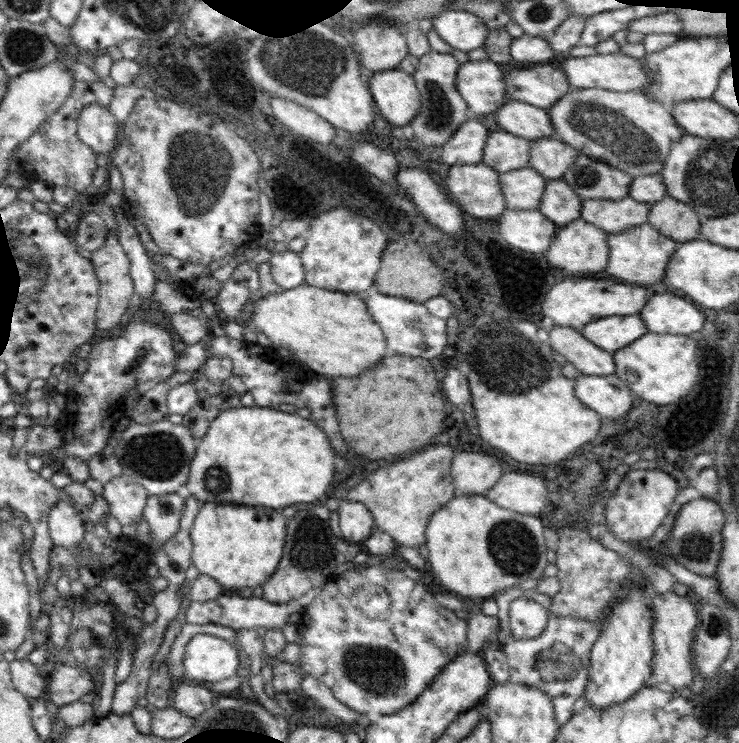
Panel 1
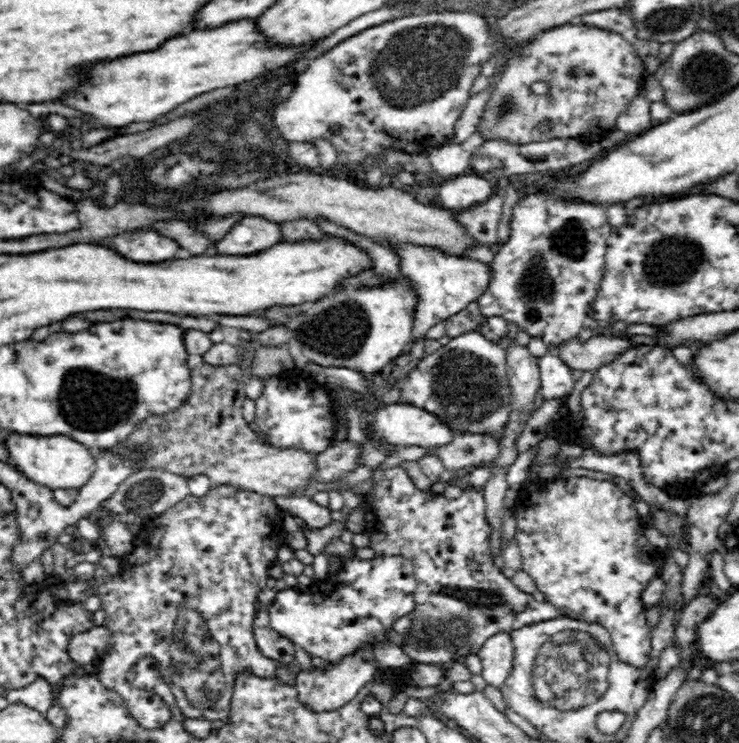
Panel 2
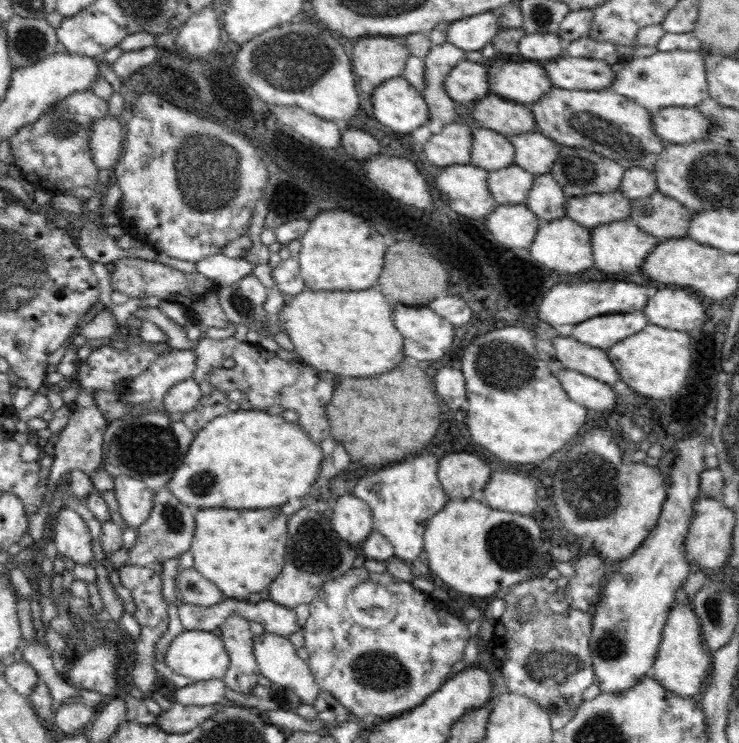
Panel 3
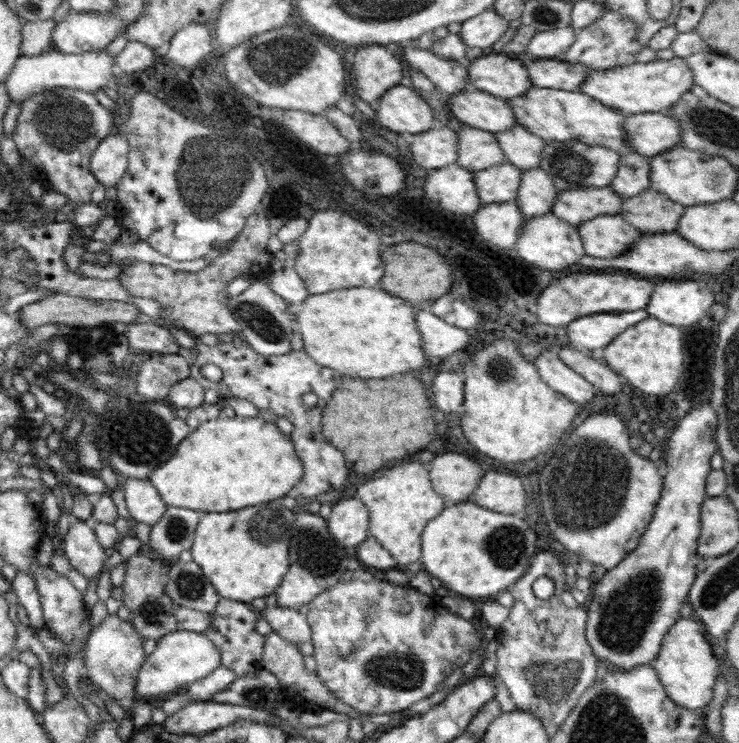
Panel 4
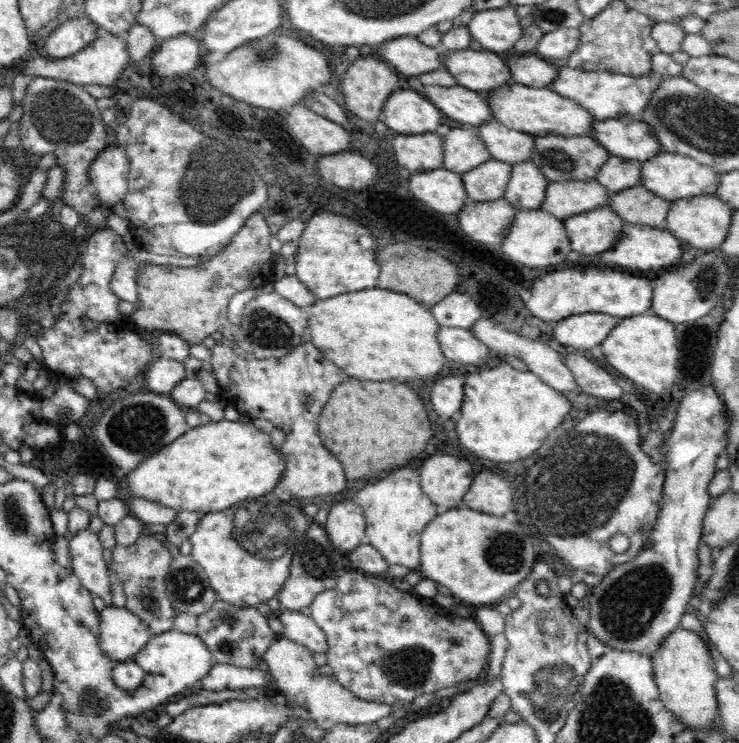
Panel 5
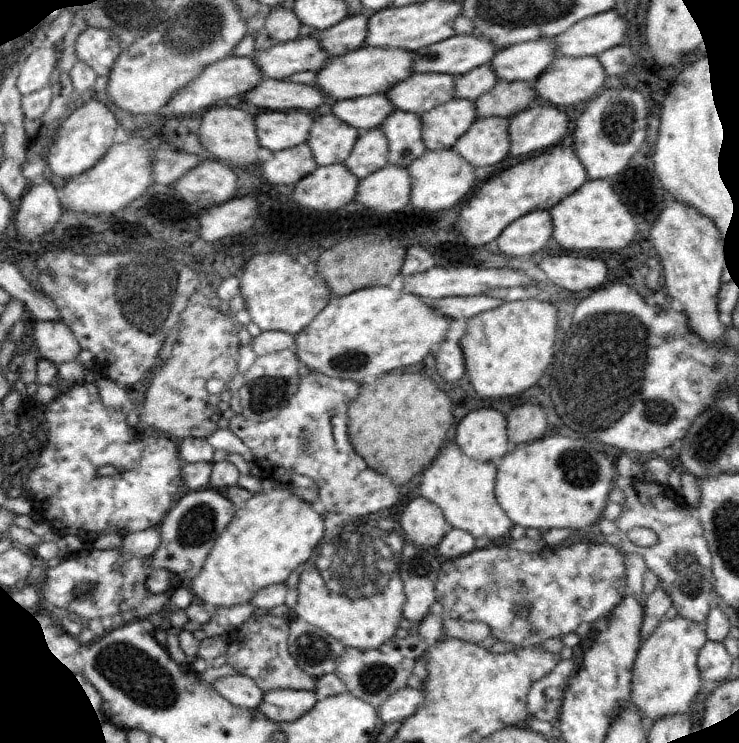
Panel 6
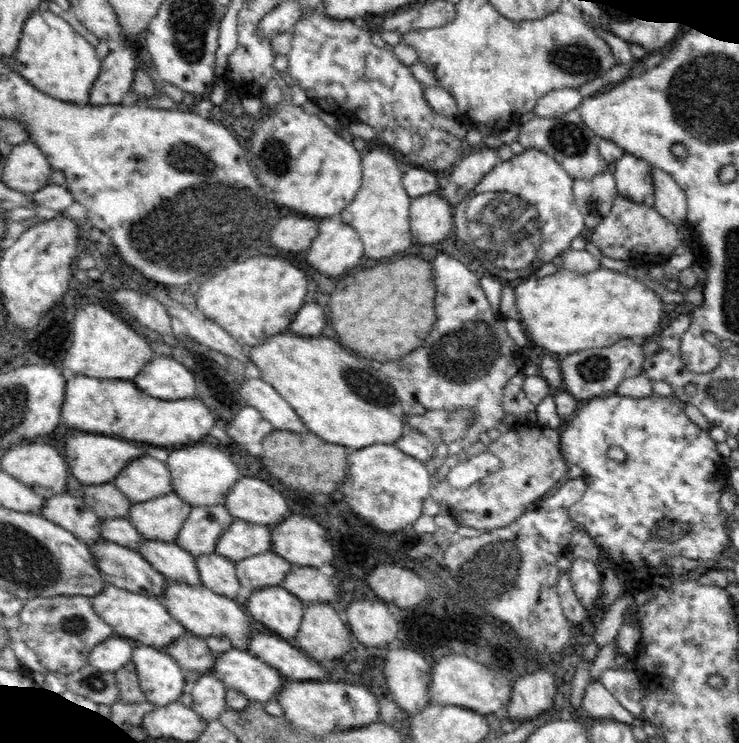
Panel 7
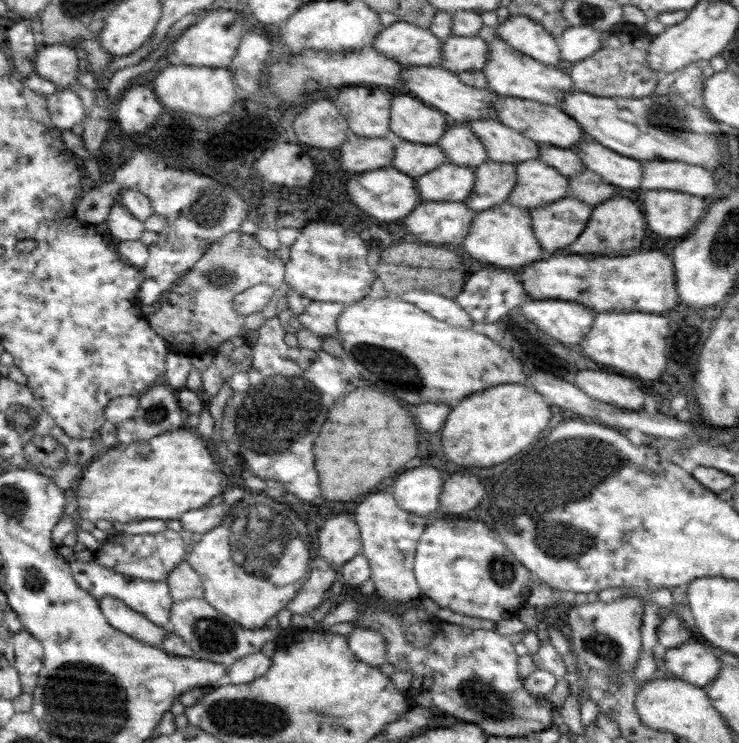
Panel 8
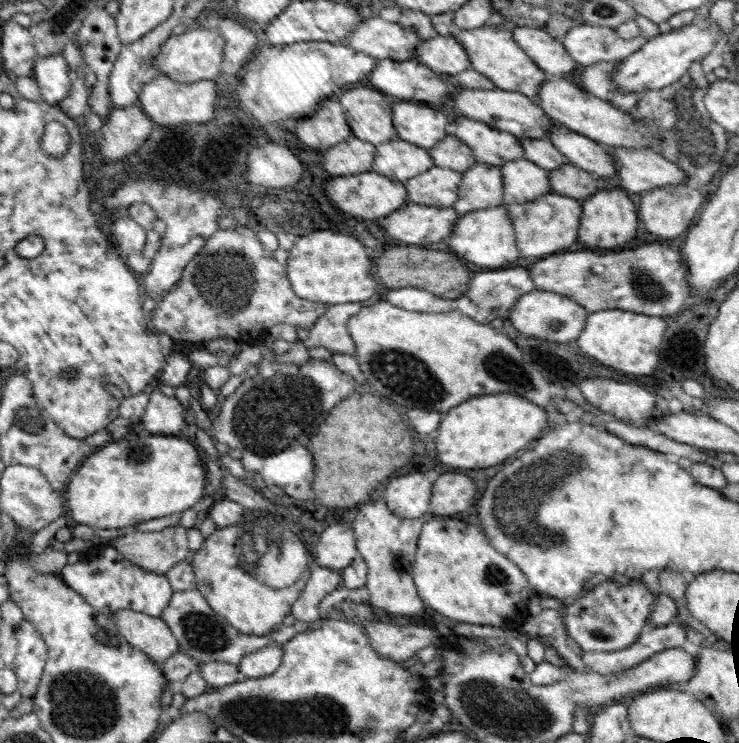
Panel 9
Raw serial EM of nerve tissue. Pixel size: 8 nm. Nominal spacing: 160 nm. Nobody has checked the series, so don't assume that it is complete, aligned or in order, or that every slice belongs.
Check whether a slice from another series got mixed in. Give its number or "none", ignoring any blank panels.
2

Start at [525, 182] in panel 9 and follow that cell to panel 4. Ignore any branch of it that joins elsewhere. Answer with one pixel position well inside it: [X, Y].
[574, 207]

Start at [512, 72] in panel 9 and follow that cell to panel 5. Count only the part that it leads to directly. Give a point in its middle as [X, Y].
[604, 95]

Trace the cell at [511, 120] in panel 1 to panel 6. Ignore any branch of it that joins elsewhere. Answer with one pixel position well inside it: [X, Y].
[277, 95]

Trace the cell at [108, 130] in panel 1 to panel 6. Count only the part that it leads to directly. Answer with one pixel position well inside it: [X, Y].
[55, 342]

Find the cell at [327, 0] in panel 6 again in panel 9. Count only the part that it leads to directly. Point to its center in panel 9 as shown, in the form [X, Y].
[548, 52]

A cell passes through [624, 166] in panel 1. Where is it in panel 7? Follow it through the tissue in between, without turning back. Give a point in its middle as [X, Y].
[202, 612]

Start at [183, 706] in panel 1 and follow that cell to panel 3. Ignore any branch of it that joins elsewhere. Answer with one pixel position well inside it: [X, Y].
[211, 693]

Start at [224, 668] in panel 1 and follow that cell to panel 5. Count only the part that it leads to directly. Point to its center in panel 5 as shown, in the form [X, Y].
[12, 526]

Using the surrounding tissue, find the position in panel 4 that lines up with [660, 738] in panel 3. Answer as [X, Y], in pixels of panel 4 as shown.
[660, 738]

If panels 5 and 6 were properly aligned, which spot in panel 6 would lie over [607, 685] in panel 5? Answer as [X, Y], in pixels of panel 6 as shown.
[730, 528]

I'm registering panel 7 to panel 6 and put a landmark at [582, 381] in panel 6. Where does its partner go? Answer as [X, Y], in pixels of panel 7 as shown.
[214, 226]

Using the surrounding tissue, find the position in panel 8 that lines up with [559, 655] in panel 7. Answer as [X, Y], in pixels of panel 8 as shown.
[128, 130]

